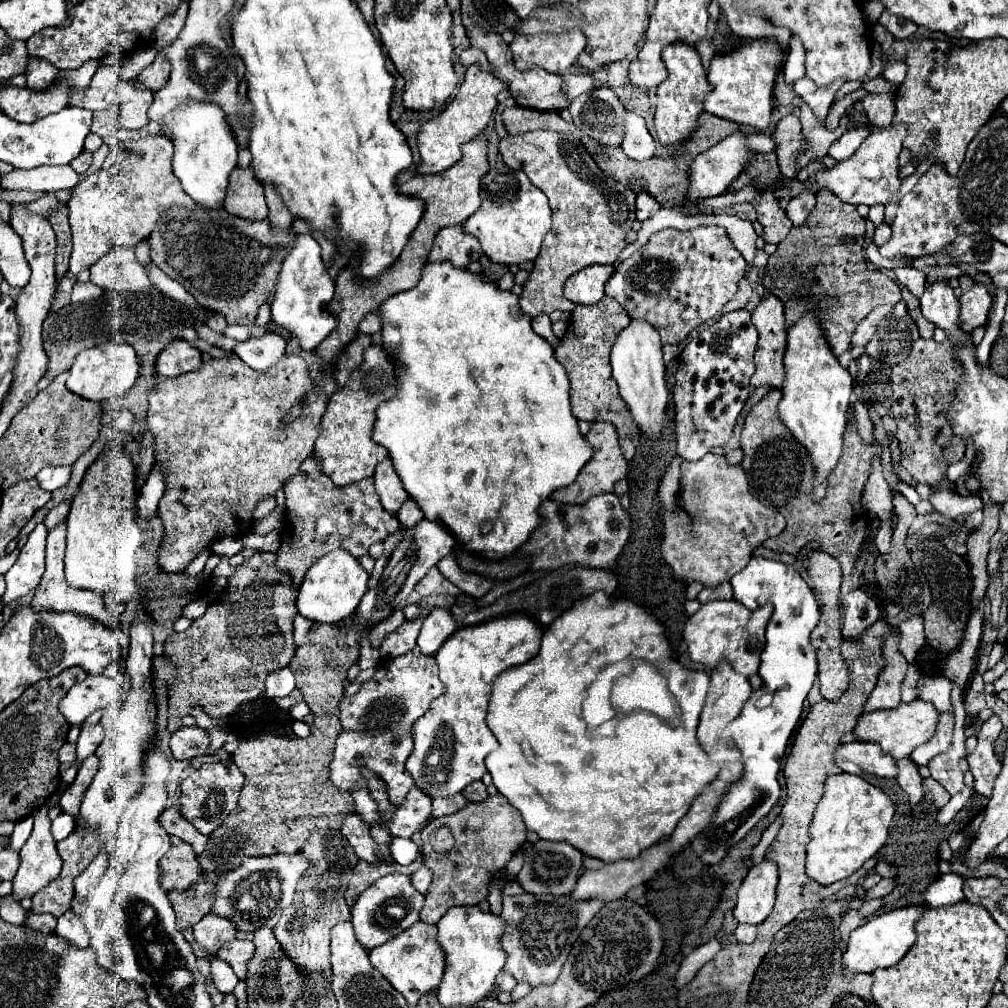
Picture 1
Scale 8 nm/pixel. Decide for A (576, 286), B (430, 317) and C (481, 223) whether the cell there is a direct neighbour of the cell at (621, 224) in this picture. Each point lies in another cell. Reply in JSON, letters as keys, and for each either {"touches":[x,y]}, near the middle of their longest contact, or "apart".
{"A":{"touches":[576,272]},"B":{"touches":[521,309]},"C":{"touches":[545,196]}}

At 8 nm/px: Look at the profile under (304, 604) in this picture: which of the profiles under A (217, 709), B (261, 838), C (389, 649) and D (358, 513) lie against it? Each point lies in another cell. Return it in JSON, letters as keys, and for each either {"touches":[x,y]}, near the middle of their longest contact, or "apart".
{"A":{"touches":[295,601]},"B":{"touches":[333,623]},"C":"apart","D":{"touches":[326,554]}}

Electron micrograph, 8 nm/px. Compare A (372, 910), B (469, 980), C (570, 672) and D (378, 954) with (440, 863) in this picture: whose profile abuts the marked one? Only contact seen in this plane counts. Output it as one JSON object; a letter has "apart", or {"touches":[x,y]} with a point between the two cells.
{"A":{"touches":[421,907]},"B":{"touches":[454,906]},"C":{"touches":[515,808]},"D":{"touches":[426,922]}}

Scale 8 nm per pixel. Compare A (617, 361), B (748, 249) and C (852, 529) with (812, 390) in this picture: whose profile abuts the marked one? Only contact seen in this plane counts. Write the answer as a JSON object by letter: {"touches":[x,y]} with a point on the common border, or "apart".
{"A":"apart","B":"apart","C":{"touches":[807,451]}}

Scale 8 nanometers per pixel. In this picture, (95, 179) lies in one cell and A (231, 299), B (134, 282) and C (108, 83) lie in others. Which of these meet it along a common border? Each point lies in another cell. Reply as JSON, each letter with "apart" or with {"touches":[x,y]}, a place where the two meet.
{"A":{"touches":[166,210]},"B":{"touches":[109,251]},"C":"apart"}

